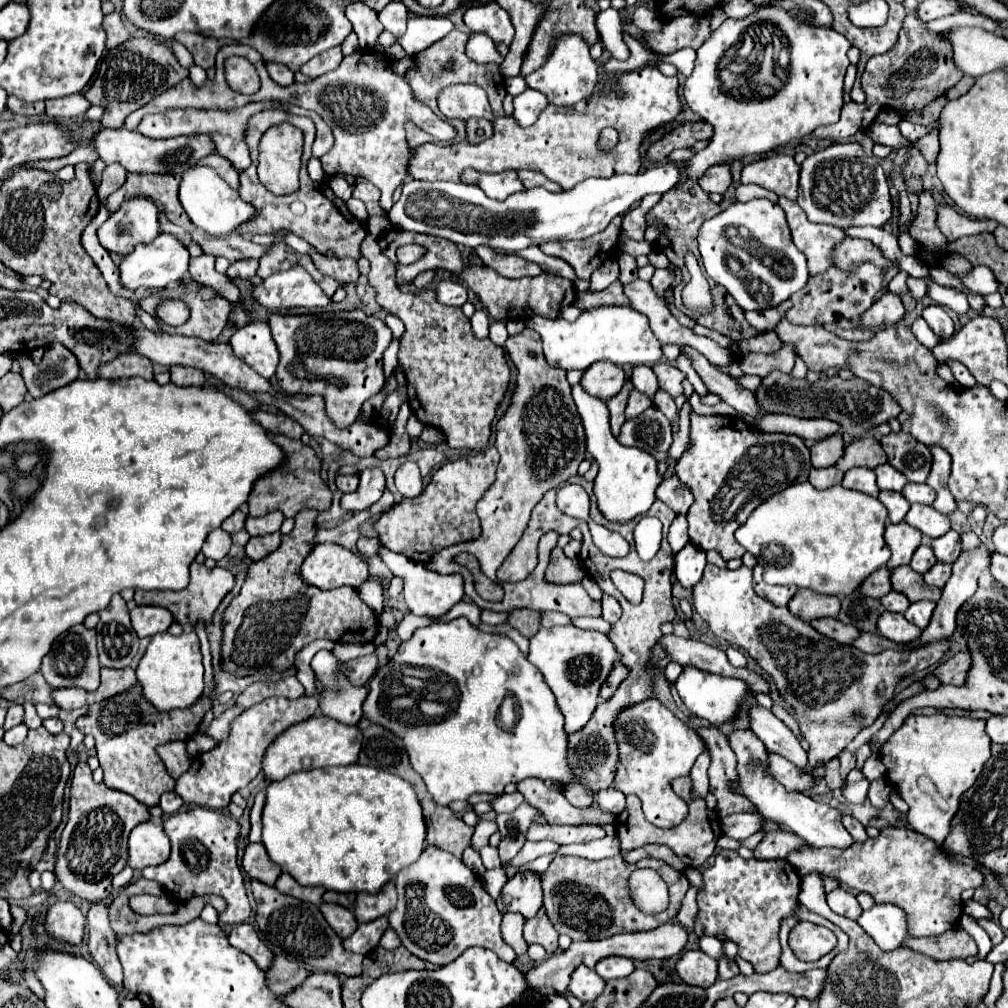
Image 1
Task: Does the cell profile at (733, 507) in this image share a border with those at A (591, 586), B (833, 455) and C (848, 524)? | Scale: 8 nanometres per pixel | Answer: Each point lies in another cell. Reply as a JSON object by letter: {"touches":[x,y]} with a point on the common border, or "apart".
{"A":"apart","B":{"touches":[810,458]},"C":{"touches":[757,506]}}

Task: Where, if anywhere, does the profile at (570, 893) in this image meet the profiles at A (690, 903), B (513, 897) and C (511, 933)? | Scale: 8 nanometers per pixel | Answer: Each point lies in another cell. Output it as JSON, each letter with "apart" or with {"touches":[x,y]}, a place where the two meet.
{"A":{"touches":[681,902]},"B":{"touches":[541,889]},"C":"apart"}

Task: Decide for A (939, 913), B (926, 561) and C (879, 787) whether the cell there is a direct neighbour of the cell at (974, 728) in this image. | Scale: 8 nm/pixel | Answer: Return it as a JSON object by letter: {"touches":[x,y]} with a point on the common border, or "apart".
{"A":{"touches":[927,836]},"B":"apart","C":{"touches":[889,782]}}

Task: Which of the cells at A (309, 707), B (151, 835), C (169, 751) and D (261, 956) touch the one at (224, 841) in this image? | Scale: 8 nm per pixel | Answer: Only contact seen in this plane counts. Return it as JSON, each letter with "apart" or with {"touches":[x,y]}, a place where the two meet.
{"A":{"touches":[210,808]},"B":{"touches":[170,849]},"C":"apart","D":{"touches":[237,924]}}

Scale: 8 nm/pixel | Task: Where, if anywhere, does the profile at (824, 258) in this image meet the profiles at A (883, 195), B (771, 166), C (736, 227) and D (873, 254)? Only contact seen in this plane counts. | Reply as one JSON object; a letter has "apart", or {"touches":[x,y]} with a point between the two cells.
{"A":{"touches":[816,222]},"B":{"touches":[787,198]},"C":{"touches":[791,237]},"D":{"touches":[834,249]}}

